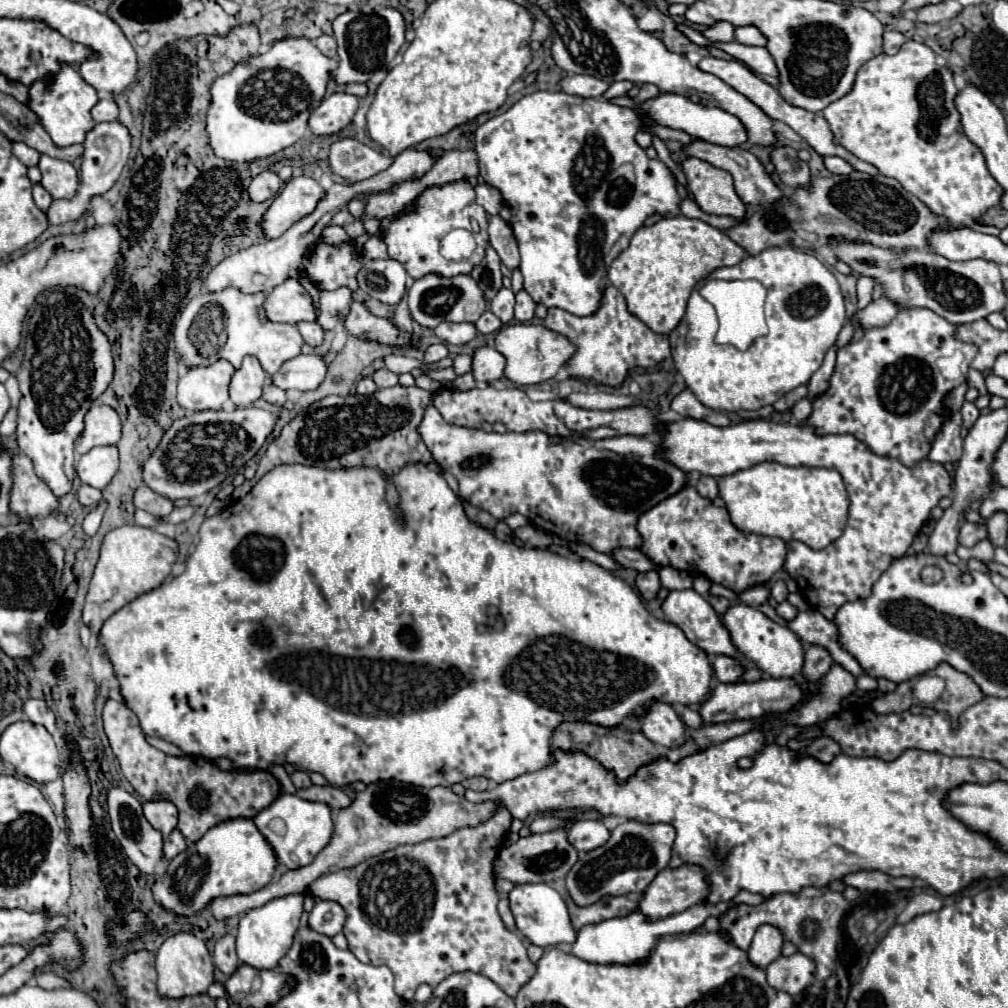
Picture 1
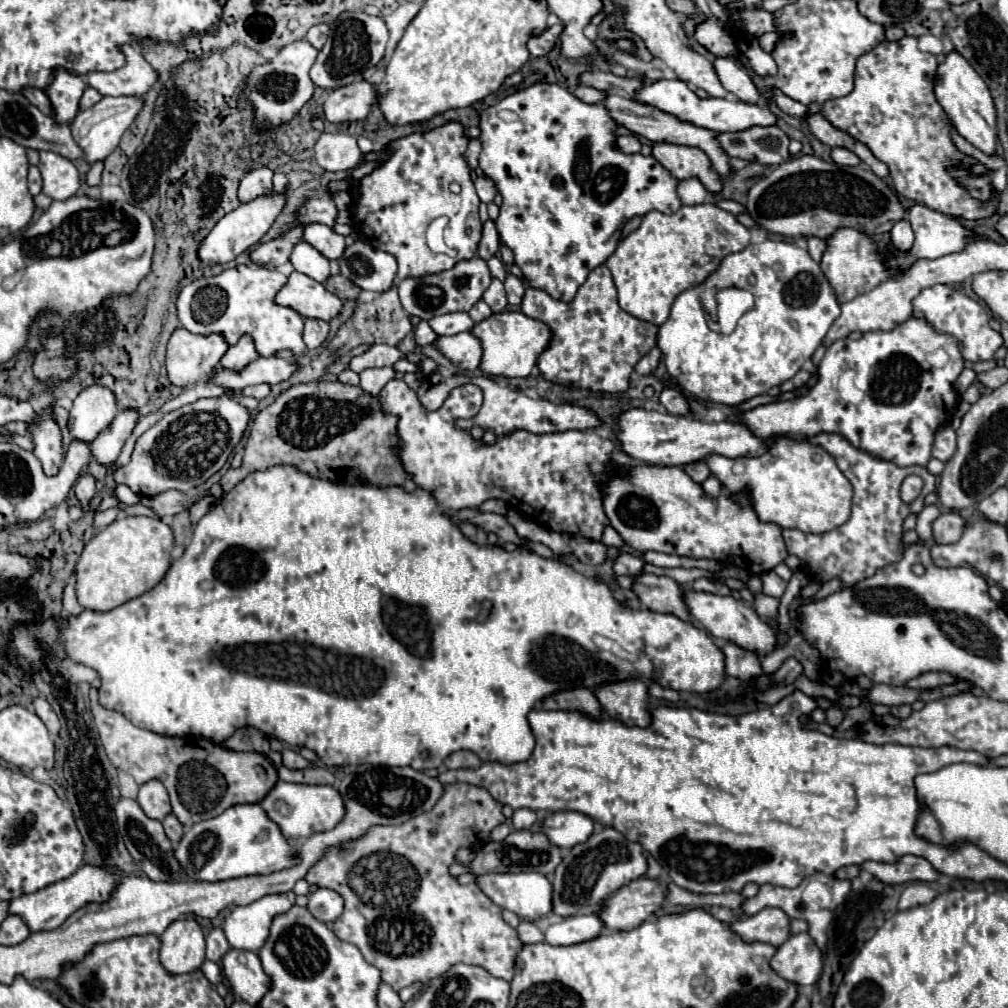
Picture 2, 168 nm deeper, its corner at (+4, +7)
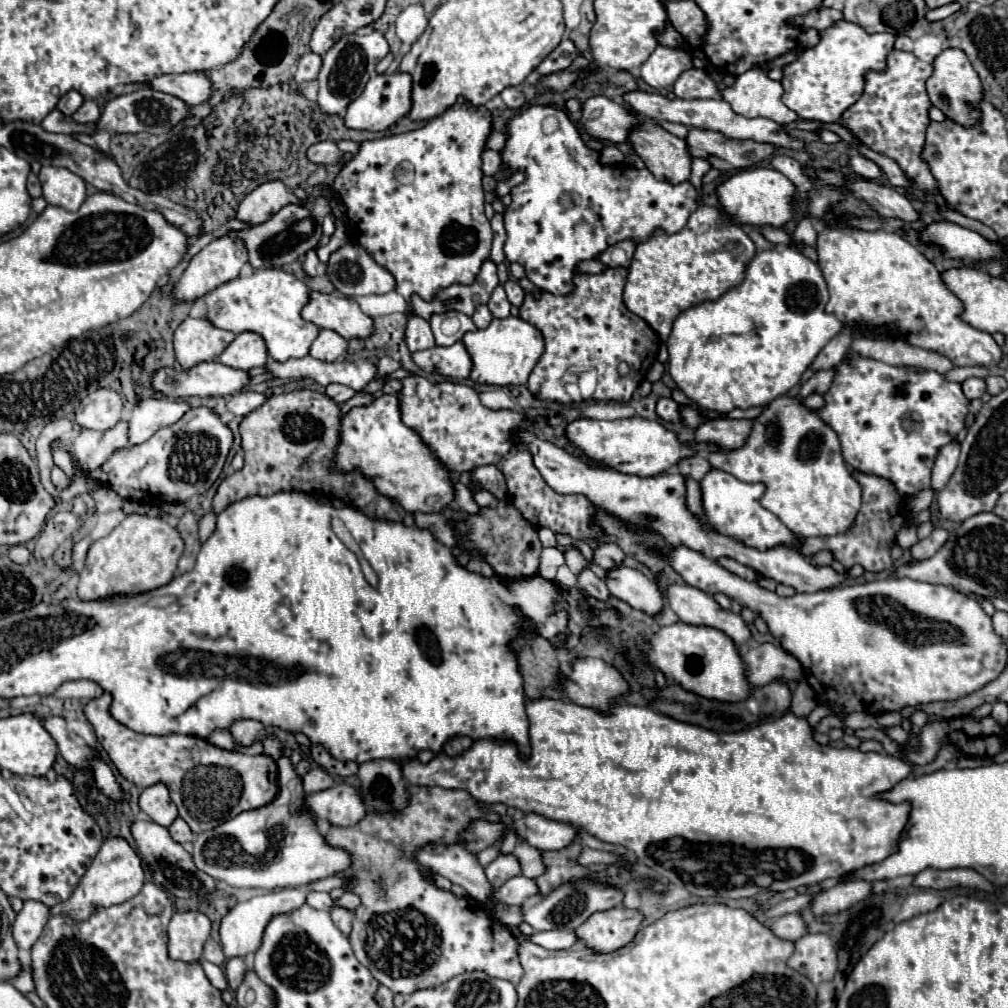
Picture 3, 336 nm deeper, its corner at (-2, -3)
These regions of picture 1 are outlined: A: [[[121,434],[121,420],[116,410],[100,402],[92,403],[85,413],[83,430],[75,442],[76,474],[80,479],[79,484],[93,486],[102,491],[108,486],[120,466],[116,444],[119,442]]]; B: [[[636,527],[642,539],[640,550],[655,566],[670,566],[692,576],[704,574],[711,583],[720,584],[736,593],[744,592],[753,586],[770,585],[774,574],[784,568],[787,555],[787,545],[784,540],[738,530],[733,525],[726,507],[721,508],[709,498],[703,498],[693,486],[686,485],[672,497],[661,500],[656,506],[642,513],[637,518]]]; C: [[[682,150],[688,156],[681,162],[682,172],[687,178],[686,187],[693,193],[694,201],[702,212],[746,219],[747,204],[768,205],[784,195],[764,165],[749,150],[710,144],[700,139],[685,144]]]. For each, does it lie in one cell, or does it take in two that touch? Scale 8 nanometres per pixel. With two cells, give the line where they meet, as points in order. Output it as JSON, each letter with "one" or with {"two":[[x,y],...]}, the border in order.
{"A":{"two":[[115,445],[97,445],[85,453],[77,455]]},"B":"one","C":{"two":[[688,157],[698,157],[718,168],[724,169],[732,178],[736,195],[746,204]]}}

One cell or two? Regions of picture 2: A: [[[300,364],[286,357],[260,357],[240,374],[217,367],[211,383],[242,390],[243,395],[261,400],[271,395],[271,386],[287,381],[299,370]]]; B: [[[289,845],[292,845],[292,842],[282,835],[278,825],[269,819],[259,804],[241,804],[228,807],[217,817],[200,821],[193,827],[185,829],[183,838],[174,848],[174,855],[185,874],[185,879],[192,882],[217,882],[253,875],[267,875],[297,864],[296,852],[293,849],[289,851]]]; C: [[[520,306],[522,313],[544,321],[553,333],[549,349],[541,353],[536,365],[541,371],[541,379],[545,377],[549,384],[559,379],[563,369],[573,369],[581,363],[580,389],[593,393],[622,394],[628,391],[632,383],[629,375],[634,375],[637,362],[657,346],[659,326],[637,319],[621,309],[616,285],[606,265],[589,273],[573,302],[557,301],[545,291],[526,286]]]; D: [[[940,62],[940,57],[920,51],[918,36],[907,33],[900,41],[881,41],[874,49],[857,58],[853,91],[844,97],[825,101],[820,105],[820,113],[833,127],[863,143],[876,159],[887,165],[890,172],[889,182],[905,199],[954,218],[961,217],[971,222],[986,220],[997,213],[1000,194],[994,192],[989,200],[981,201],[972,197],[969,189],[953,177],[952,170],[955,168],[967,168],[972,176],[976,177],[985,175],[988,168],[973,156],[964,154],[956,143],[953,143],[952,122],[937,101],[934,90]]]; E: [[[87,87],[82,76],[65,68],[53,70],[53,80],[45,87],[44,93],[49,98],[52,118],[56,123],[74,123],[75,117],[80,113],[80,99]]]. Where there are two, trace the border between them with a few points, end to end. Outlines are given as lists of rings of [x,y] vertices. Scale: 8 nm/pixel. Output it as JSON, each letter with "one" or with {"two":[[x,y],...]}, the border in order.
{"A":{"two":[[270,386],[266,383],[258,383],[249,384],[241,389]]},"B":"one","C":"one","D":"one","E":"one"}

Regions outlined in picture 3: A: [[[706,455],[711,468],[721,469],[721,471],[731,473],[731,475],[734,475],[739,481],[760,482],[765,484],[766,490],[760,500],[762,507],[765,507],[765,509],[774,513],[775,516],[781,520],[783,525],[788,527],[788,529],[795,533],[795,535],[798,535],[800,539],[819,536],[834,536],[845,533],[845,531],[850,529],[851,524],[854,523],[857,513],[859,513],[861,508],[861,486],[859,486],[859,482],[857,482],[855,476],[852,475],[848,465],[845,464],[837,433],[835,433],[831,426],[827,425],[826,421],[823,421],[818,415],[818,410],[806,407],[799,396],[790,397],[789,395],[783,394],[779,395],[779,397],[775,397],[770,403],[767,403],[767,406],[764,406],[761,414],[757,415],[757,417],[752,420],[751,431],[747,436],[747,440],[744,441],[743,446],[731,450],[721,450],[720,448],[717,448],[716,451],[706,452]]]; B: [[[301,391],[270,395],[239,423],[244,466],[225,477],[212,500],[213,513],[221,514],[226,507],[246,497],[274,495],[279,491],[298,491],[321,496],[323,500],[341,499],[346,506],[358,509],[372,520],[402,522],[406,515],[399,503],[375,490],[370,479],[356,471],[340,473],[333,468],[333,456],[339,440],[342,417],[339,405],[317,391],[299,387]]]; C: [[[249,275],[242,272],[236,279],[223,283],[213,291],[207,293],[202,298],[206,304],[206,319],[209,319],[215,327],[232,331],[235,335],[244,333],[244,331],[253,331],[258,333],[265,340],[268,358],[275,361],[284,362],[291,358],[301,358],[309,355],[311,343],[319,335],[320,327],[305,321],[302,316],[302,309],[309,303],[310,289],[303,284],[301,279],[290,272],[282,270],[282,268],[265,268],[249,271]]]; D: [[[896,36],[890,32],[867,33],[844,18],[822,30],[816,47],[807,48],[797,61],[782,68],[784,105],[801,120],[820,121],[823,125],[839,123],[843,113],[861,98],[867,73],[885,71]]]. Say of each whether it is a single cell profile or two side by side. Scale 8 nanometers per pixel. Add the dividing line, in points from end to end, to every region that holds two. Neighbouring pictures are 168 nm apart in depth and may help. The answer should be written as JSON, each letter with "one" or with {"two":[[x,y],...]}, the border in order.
{"A":"one","B":"one","C":"one","D":"one"}

